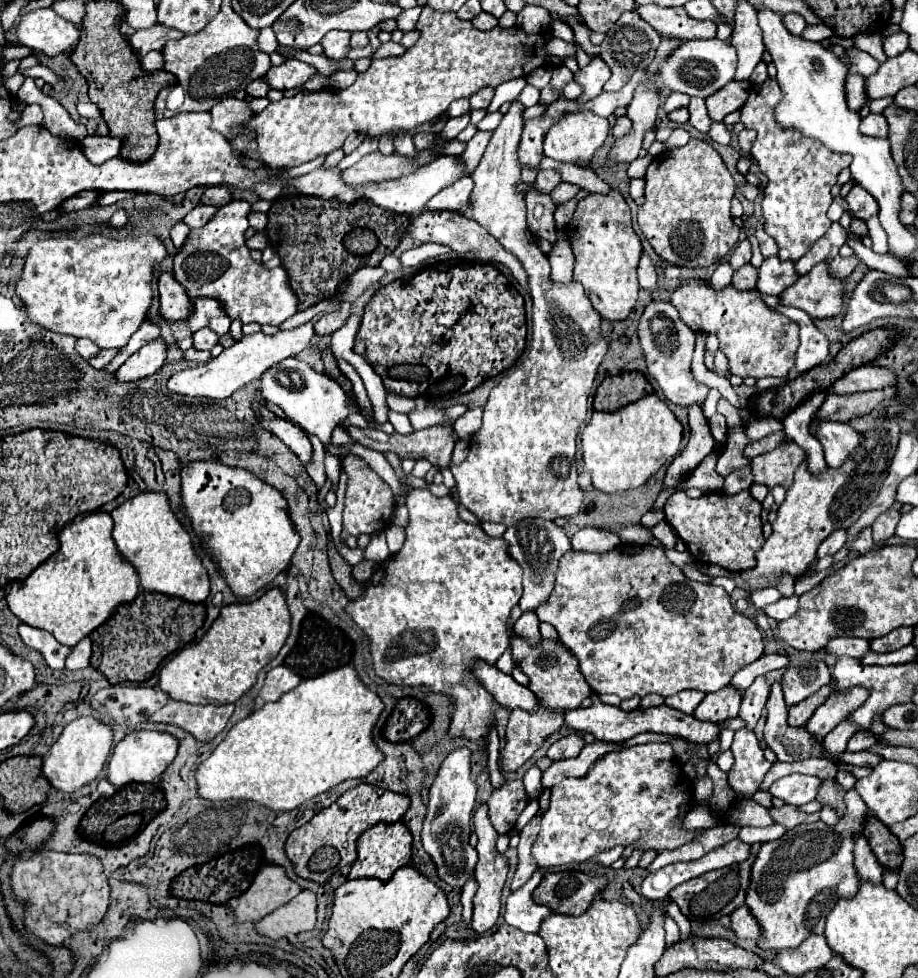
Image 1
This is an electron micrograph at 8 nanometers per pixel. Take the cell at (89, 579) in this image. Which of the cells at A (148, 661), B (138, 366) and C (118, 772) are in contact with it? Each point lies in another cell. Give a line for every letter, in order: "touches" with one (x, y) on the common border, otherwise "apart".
A: touches (112, 612)
B: apart
C: apart

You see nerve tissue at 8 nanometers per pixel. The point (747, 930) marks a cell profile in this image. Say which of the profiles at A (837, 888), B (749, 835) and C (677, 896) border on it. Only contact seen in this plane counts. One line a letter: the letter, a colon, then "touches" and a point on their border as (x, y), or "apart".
A: touches (756, 919)
B: apart
C: touches (737, 907)

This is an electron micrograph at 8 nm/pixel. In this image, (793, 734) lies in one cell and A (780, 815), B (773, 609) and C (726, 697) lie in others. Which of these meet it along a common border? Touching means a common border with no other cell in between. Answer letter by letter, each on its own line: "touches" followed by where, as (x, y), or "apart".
A: apart
B: apart
C: apart

